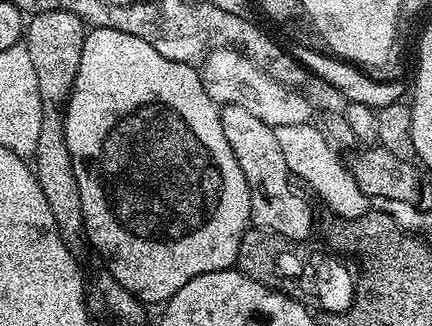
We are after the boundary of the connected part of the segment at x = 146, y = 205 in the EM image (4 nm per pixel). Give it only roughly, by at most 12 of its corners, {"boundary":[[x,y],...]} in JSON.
{"boundary":[[84,38],[89,246],[142,302],[236,265],[250,191],[189,62]]}

